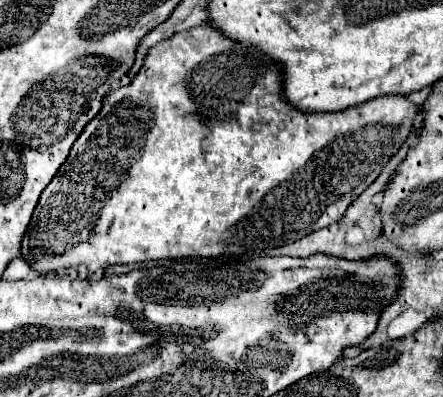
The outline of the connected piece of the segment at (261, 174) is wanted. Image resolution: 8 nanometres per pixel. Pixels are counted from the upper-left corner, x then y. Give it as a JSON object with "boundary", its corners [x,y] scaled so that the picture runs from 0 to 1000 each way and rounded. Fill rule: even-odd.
{"boundary":[[[460,53],[447,68],[406,78],[384,98],[348,113],[334,128],[330,159],[316,174],[316,184],[302,194],[302,204],[289,219],[248,229],[248,239],[235,249],[226,290],[217,290],[194,315],[190,335],[172,350],[153,406],[135,421],[126,446],[95,481],[95,496],[77,526],[72,557],[50,602],[54,652],[90,693],[122,688],[149,673],[176,673],[176,668],[194,668],[212,688],[221,673],[239,678],[244,668],[262,668],[262,662],[316,662],[316,657],[361,657],[361,652],[402,652],[402,647],[492,647],[501,637],[528,637],[528,632],[555,632],[555,627],[596,632],[596,627],[628,622],[632,612],[659,612],[713,577],[731,577],[758,562],[781,537],[790,511],[826,471],[844,461],[862,421],[898,385],[898,375],[907,370],[907,360],[930,330],[930,305],[935,305],[935,290],[948,280],[948,270],[921,254],[921,244],[912,239],[867,239],[763,285],[686,285],[664,275],[637,239],[637,199],[641,199],[637,189],[641,179],[628,154],[619,154],[614,144],[605,144],[600,134],[564,113],[524,103],[497,73],[488,73],[474,53]]]}

